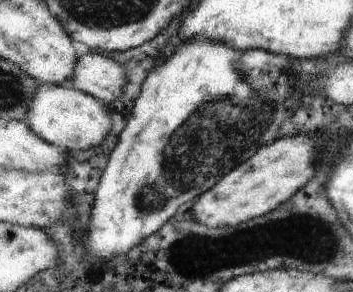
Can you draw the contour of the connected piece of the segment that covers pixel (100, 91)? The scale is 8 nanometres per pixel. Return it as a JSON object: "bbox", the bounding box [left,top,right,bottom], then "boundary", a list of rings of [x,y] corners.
{"bbox":[68,54,128,104],"boundary":[[[87,54],[80,57],[75,76],[68,85],[108,104],[123,96],[128,82],[123,64],[103,54]]]}

